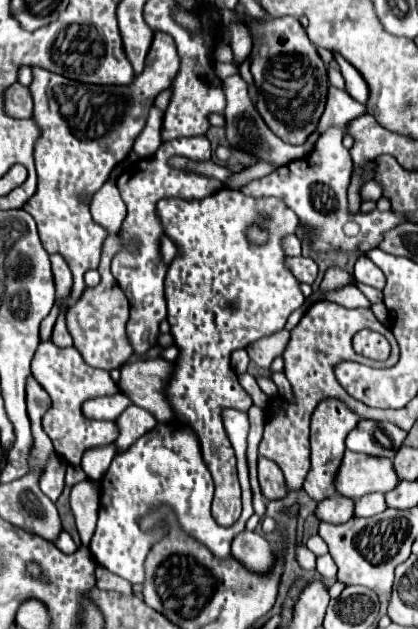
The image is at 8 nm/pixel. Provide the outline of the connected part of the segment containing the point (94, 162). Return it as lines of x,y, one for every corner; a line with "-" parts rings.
155,32
145,70
129,86
83,84
37,66
33,68
33,84
29,90
35,102
33,120
39,122
41,138
35,146
37,192
23,210
35,218
43,248
67,260
73,272
71,302
85,290
83,274
99,266
101,244
107,238
107,230
91,218
85,198
93,196
109,180
113,168
129,156
135,138
143,132
157,94
171,86
177,72
179,54
175,42
163,32

